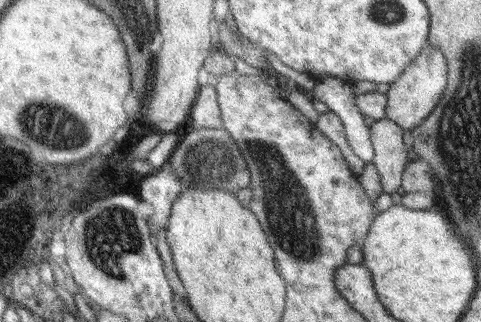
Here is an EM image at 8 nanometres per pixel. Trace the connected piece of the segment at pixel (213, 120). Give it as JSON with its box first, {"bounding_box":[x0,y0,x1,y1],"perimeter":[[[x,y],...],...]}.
{"bounding_box":[190,84,224,129],"perimeter":[[[215,84],[200,86],[190,111],[195,124],[202,128],[224,129],[217,96]]]}

